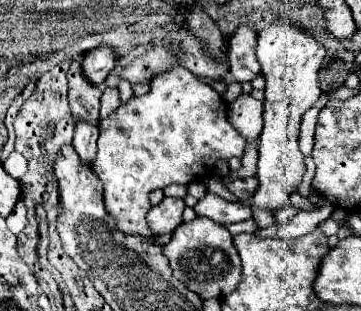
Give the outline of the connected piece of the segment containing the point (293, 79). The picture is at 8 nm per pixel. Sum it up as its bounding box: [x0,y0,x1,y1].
[251,20,325,212]

